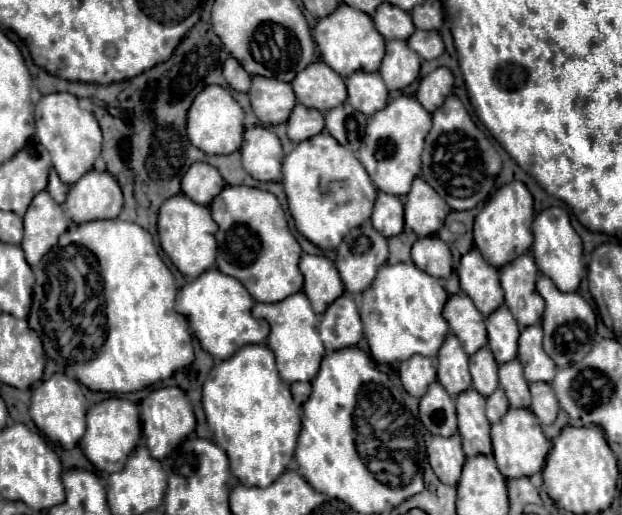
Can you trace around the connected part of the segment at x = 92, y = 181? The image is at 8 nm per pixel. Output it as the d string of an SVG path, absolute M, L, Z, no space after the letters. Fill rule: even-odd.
M88 171L70 187L64 213L74 223L92 219L116 219L122 209L122 191L108 171Z

